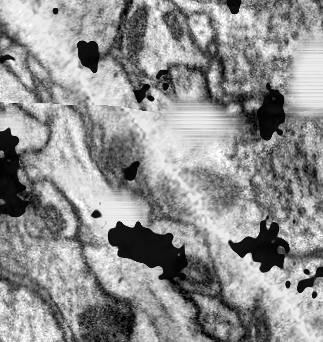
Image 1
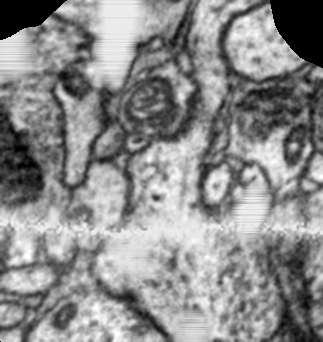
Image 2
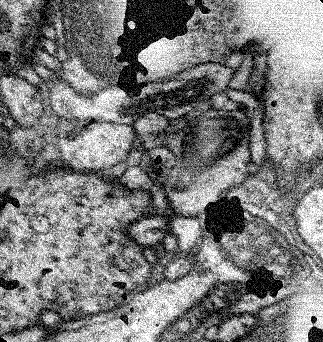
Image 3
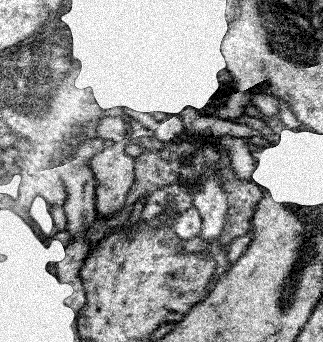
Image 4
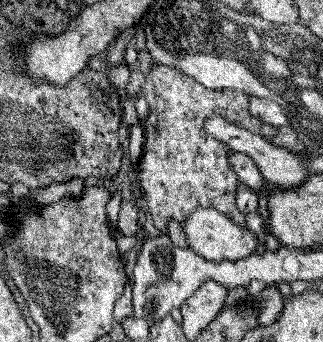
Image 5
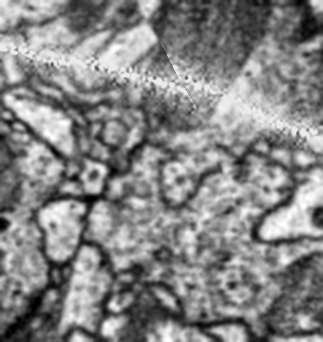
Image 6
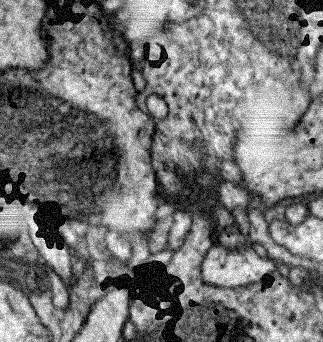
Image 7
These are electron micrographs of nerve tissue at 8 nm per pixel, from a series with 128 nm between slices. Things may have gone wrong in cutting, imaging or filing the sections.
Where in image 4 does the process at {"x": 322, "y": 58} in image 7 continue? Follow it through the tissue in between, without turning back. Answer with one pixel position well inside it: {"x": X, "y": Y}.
{"x": 238, "y": 247}

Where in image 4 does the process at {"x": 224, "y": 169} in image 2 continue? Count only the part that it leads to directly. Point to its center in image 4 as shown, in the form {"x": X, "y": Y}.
{"x": 188, "y": 226}

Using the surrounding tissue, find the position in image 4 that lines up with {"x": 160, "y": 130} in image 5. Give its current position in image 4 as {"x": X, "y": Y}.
{"x": 210, "y": 146}

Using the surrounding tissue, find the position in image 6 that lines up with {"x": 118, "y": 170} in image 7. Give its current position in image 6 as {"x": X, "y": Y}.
{"x": 171, "y": 139}

